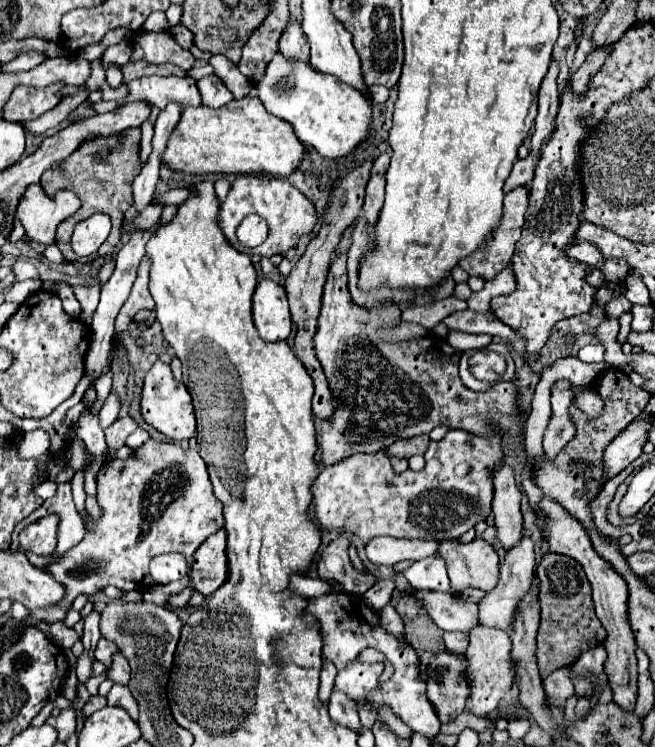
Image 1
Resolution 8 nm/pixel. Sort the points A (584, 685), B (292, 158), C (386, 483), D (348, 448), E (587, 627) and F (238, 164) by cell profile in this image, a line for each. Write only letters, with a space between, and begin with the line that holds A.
A
B F
C
D
E

